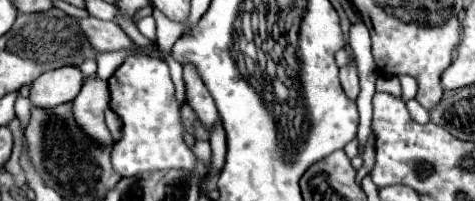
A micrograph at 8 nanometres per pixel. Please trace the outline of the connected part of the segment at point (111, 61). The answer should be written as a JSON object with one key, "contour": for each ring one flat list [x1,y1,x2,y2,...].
{"contour":[[127,49,109,51,109,53,97,53,97,65,99,65,97,75,101,75,101,79,109,79,129,55,133,55,133,51,127,51]]}

